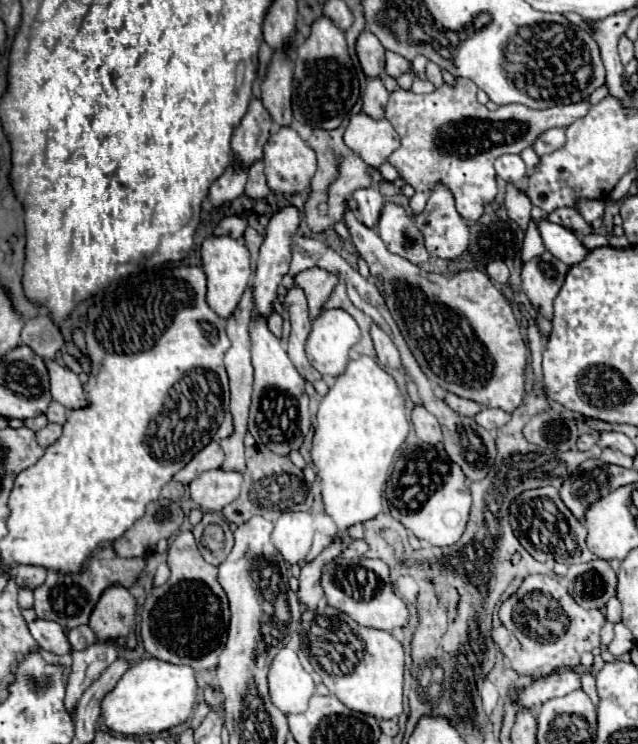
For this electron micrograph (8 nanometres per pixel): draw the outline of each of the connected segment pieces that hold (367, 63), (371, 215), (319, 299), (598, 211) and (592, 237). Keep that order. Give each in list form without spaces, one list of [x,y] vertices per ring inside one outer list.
[[[363,31],[357,39],[357,57],[367,77],[375,79],[385,73],[385,49],[375,35],[369,35],[369,31]]]
[[[375,185],[365,187],[365,189],[357,189],[357,191],[353,191],[353,199],[357,201],[357,213],[361,215],[363,223],[367,227],[375,227],[377,215],[381,213],[381,203],[383,203],[379,189]]]
[[[309,269],[309,271],[295,275],[295,287],[303,289],[311,319],[315,319],[321,313],[325,301],[329,299],[337,283],[339,283],[339,277],[325,269]]]
[[[602,199],[582,200],[580,203],[578,200],[575,203],[575,210],[587,223],[593,223],[595,219],[599,219],[601,215],[604,215],[605,203]]]
[[[589,233],[589,235],[581,237],[581,241],[583,241],[583,247],[587,247],[589,251],[597,249],[597,247],[607,247],[609,245],[609,239],[605,235],[599,235],[599,233]]]

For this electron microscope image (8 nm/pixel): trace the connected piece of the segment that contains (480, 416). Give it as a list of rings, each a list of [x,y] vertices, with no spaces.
[[[481,409],[481,411],[475,415],[475,421],[477,421],[483,429],[487,429],[487,431],[503,427],[509,419],[511,419],[511,415],[505,413],[505,411],[501,411],[501,409]]]

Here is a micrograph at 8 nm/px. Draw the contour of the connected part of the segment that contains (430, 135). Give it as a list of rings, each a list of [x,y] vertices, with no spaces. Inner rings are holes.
[[[457,79],[455,87],[443,85],[429,95],[397,89],[389,97],[385,117],[399,133],[401,147],[389,157],[389,163],[393,163],[399,175],[415,189],[411,197],[411,209],[415,213],[423,211],[431,197],[431,187],[441,183],[453,193],[459,215],[467,221],[479,221],[485,205],[493,203],[497,195],[495,159],[533,147],[541,133],[553,127],[569,127],[575,119],[585,117],[587,111],[587,99],[569,105],[553,105],[549,109],[503,105],[489,111],[477,101],[477,85],[469,79]]]

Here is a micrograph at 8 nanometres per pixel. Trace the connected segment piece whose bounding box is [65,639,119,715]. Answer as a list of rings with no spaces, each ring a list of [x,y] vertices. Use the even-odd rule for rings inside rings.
[[[95,641],[83,651],[73,651],[71,673],[67,679],[67,695],[65,695],[65,711],[69,715],[75,713],[79,699],[85,689],[99,679],[99,675],[117,659],[119,645],[115,641]]]

